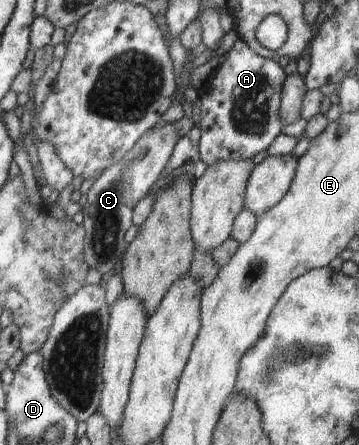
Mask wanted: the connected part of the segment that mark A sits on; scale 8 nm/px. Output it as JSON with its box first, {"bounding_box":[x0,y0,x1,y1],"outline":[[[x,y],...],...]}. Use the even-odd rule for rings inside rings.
{"bounding_box":[197,39,287,165],"outline":[[[242,39],[226,54],[216,73],[197,90],[200,99],[199,159],[204,165],[216,161],[240,161],[266,151],[283,125],[280,121],[281,93],[287,75],[277,60],[256,55]]]}

